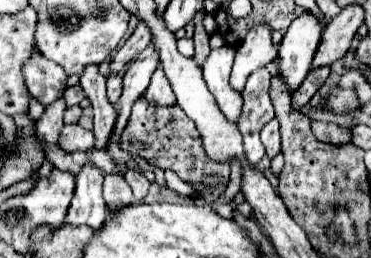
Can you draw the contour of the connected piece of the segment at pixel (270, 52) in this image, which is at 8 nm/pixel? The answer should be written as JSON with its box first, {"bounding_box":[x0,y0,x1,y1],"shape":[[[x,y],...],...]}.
{"bounding_box":[230,24,278,90],"shape":[[[256,24],[244,38],[244,42],[236,48],[236,60],[230,74],[230,86],[234,90],[242,90],[248,76],[276,58],[278,50],[272,44],[272,30],[268,24]]]}

